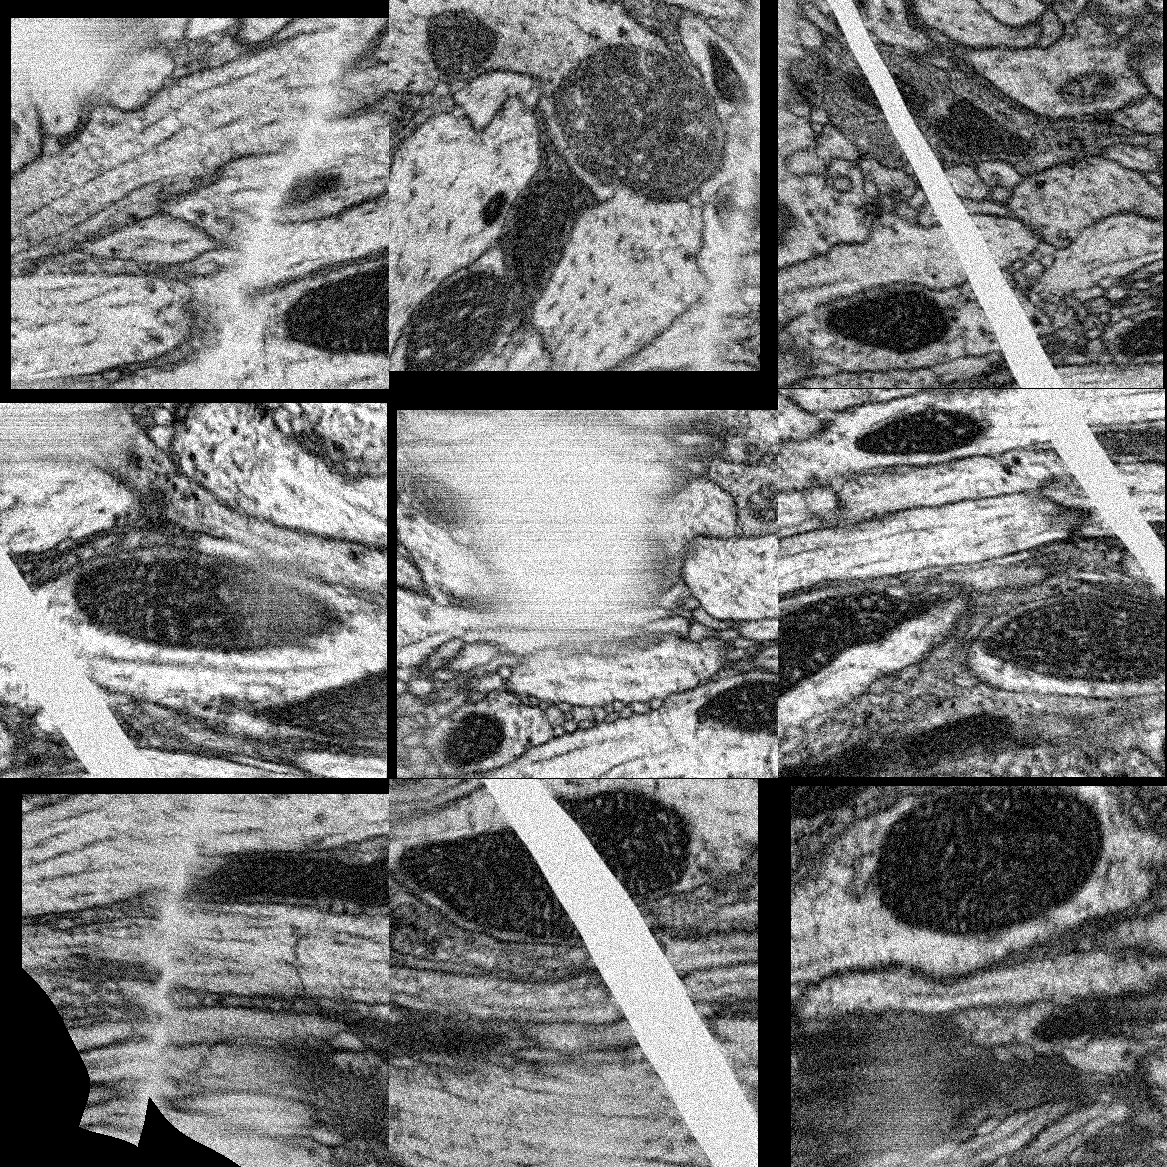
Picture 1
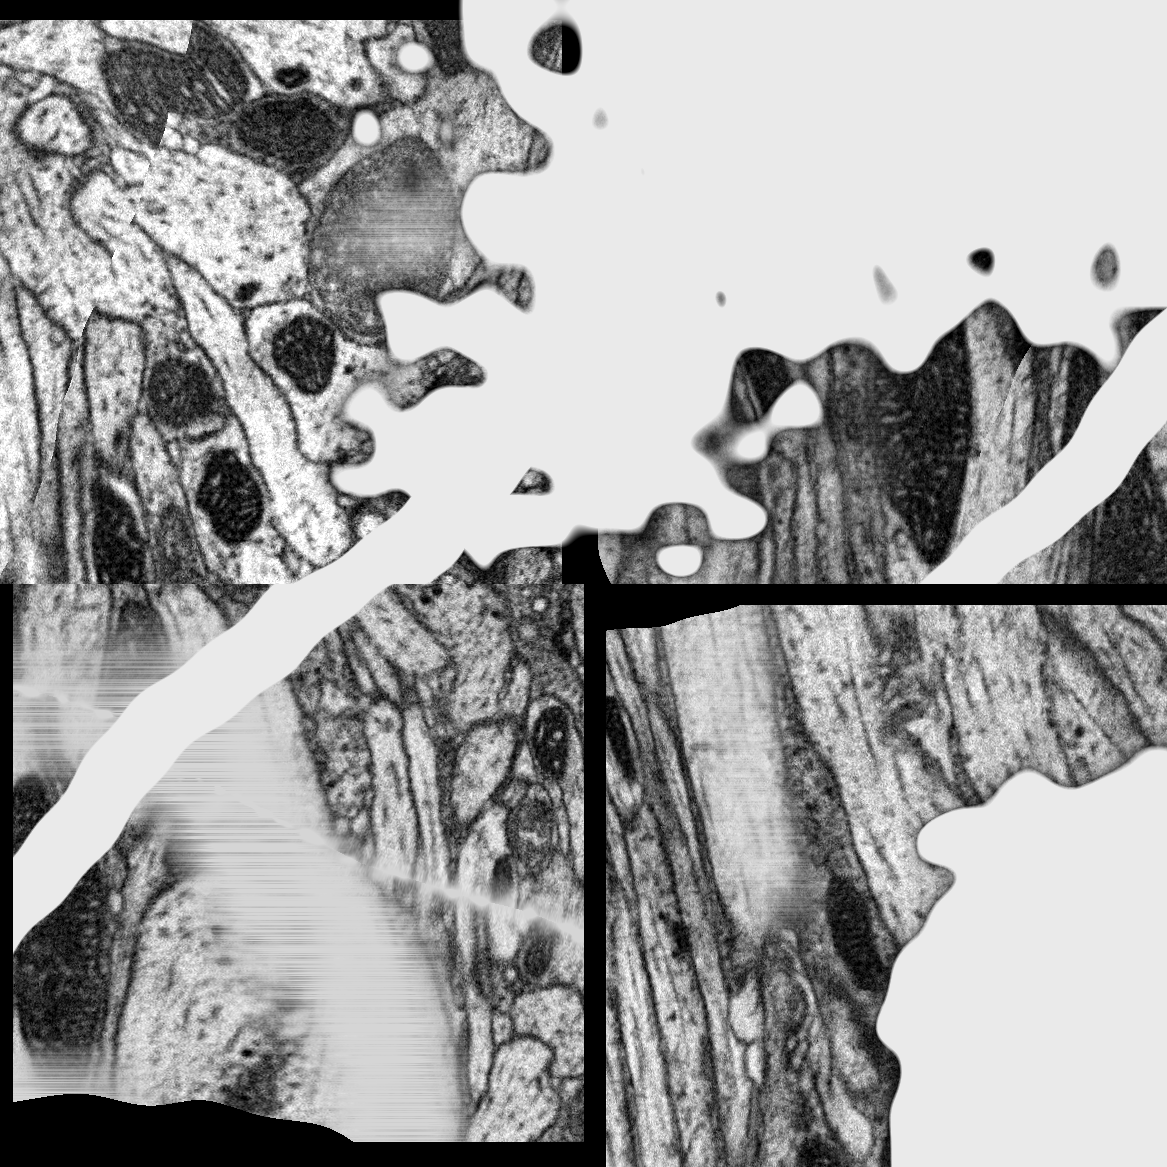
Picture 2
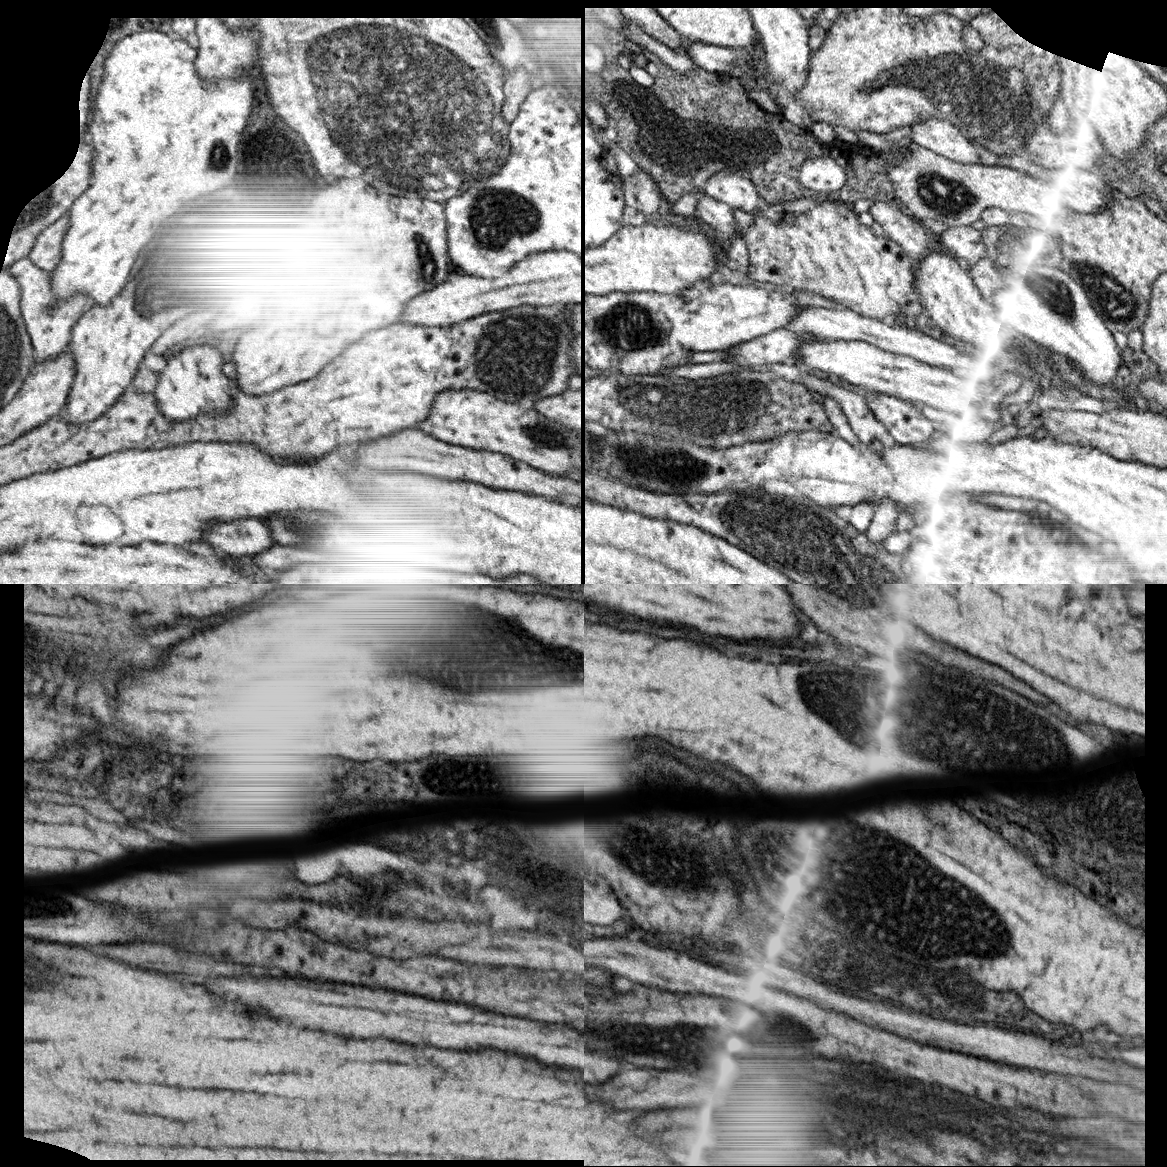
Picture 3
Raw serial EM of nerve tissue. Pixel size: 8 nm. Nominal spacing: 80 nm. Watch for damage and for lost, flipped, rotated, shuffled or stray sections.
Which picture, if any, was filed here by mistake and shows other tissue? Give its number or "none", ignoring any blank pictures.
none

